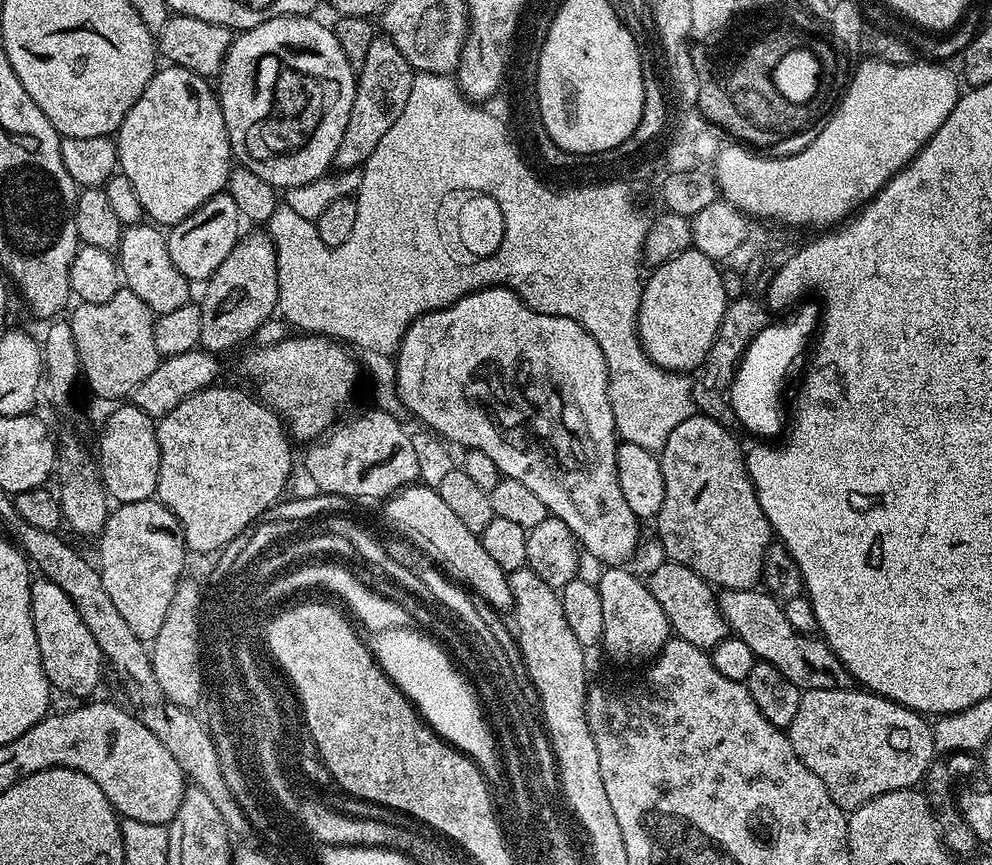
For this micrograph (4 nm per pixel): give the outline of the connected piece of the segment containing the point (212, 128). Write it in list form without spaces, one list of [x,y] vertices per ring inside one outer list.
[[[175,66],[161,67],[150,78],[146,90],[142,90],[138,102],[130,106],[115,133],[119,171],[130,178],[130,186],[134,186],[138,202],[142,202],[145,217],[157,225],[171,226],[182,222],[182,218],[194,214],[202,202],[227,189],[234,157],[217,93],[213,85],[211,88],[208,84],[211,83],[197,72]]]

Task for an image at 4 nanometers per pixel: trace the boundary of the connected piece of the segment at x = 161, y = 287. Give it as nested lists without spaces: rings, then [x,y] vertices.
[[[141,222],[125,227],[118,249],[118,263],[123,287],[138,294],[156,316],[170,314],[170,310],[178,310],[178,306],[189,303],[190,282],[180,273],[178,266],[174,266],[168,237],[155,223]]]

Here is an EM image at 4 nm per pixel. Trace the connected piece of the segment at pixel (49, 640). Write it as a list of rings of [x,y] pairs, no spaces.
[[[33,579],[30,586],[30,614],[34,618],[38,654],[42,654],[42,666],[48,675],[48,683],[57,693],[69,692],[72,696],[84,696],[80,698],[91,697],[91,692],[100,684],[100,675],[104,670],[106,672],[106,659],[69,594],[48,579]]]

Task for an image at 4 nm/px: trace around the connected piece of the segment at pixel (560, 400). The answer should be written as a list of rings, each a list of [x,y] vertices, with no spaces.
[[[497,286],[494,288],[484,288],[481,292],[471,292],[469,296],[464,296],[457,304],[453,304],[451,308],[440,308],[436,312],[428,312],[425,316],[415,320],[406,330],[406,334],[400,339],[400,346],[395,353],[394,359],[396,361],[396,385],[398,386],[398,394],[402,398],[402,402],[412,412],[413,417],[419,423],[423,424],[428,430],[436,433],[439,439],[453,445],[459,446],[461,449],[472,449],[482,454],[486,454],[496,465],[500,471],[501,477],[509,476],[524,485],[532,491],[533,494],[538,494],[541,502],[546,502],[549,513],[556,516],[562,522],[566,522],[566,526],[570,526],[572,533],[576,535],[577,541],[585,553],[588,552],[596,560],[601,560],[601,565],[604,566],[624,566],[629,562],[628,559],[636,552],[636,547],[640,544],[640,527],[641,521],[634,514],[634,510],[630,510],[630,502],[626,502],[626,498],[622,494],[622,486],[618,482],[618,466],[616,465],[616,449],[618,447],[618,437],[616,435],[616,423],[614,422],[614,410],[610,406],[610,398],[608,397],[608,371],[606,370],[606,358],[602,358],[602,350],[598,350],[598,342],[594,342],[594,338],[588,333],[583,326],[578,322],[574,322],[565,316],[551,316],[545,312],[536,312],[534,309],[529,308],[523,300],[520,299],[516,293],[511,292],[509,288]]]

